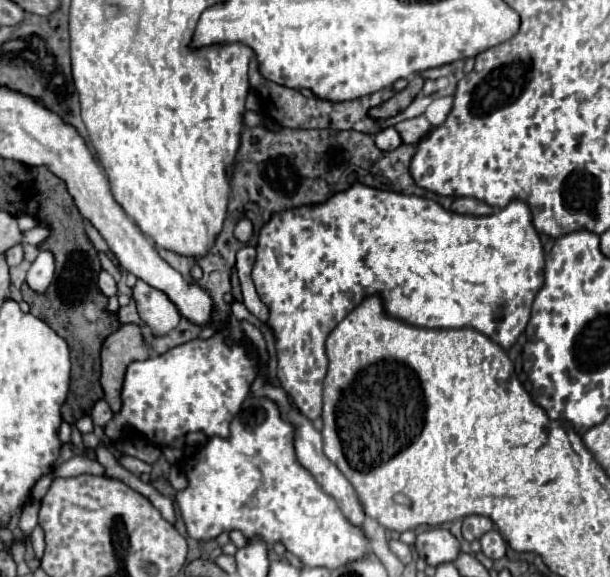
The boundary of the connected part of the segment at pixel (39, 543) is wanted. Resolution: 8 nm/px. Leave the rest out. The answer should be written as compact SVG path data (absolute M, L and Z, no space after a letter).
M35 527L33 535L31 535L31 545L33 545L35 557L41 561L43 551L45 551L45 535L43 535L43 529L41 529L41 527Z

